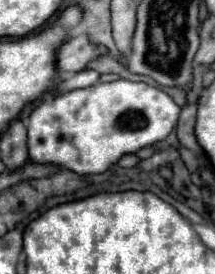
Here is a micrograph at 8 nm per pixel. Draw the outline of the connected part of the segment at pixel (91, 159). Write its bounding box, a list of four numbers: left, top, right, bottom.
[27,79,181,175]

